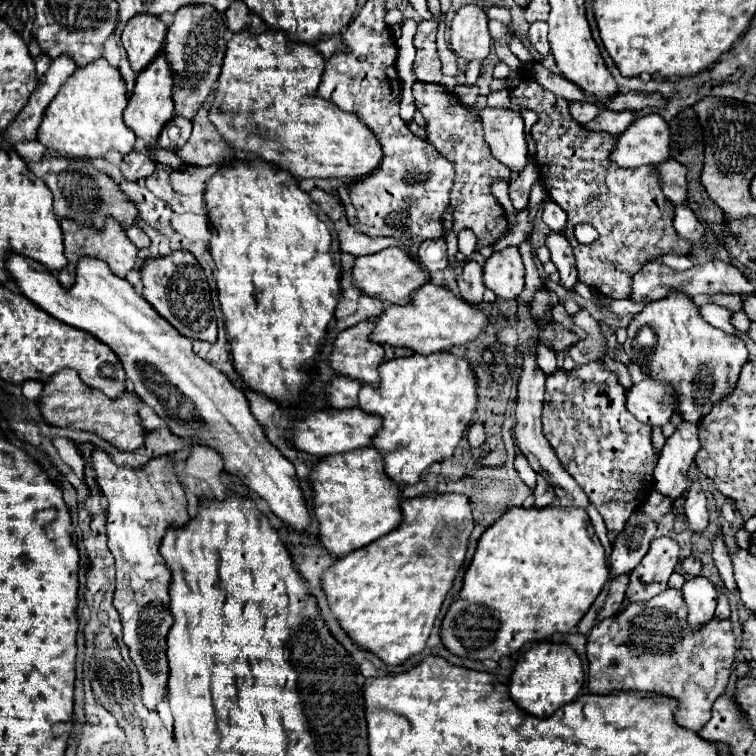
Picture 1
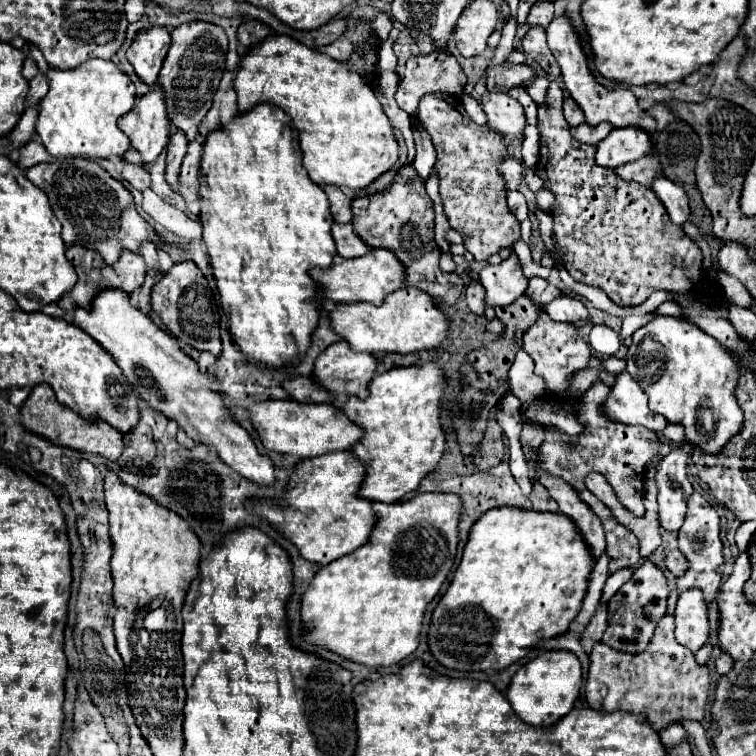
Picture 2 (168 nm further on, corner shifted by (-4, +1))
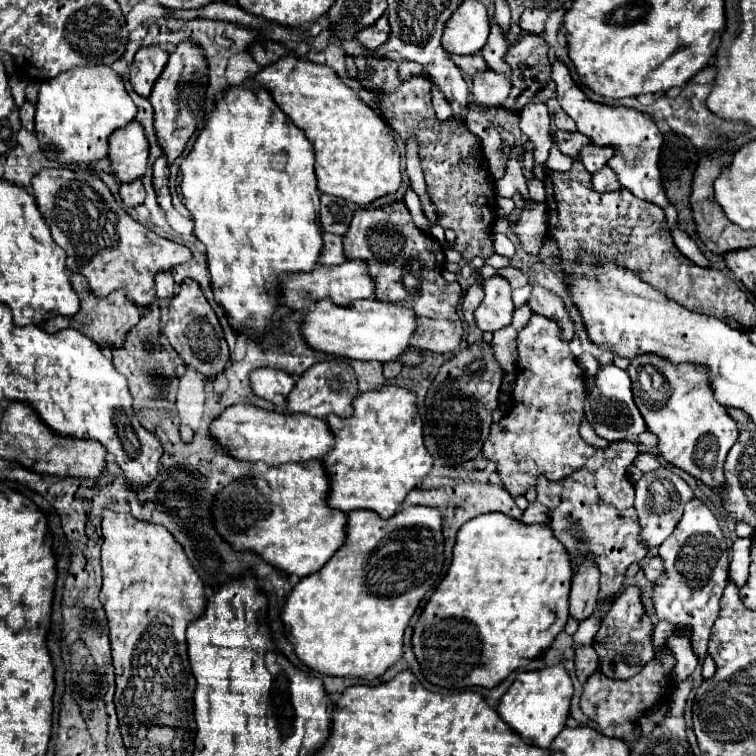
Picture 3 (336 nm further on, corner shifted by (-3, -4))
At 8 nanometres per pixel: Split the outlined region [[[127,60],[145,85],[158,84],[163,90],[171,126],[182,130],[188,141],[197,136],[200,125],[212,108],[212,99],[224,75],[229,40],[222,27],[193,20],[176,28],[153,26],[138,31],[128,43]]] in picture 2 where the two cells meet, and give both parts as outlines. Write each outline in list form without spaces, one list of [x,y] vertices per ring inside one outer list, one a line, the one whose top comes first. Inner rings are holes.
[[[193,20],[170,30],[171,45],[157,84],[162,87],[171,126],[182,130],[191,142],[197,136],[208,110],[212,108],[212,99],[224,75],[229,40],[222,27],[207,21]]]
[[[163,26],[138,31],[134,40],[128,43],[127,60],[145,85],[157,84],[170,45],[171,30]]]

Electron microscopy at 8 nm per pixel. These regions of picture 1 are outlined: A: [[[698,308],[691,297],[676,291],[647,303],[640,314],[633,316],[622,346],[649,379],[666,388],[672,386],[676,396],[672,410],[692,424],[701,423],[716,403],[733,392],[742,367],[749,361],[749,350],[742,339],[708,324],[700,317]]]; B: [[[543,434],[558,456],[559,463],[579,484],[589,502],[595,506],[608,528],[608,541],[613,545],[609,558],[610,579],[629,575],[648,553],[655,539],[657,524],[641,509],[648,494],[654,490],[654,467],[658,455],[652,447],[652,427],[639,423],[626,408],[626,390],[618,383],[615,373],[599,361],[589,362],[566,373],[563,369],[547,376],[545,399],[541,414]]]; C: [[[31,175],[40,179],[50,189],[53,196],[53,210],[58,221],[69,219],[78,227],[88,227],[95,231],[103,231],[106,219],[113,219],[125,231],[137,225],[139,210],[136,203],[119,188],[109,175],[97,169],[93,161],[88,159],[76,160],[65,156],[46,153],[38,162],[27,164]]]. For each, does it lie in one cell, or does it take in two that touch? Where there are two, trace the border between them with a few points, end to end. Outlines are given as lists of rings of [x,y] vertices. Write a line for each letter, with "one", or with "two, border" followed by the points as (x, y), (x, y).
A: one
B: two, border (640, 509), (625, 523), (613, 545)
C: one

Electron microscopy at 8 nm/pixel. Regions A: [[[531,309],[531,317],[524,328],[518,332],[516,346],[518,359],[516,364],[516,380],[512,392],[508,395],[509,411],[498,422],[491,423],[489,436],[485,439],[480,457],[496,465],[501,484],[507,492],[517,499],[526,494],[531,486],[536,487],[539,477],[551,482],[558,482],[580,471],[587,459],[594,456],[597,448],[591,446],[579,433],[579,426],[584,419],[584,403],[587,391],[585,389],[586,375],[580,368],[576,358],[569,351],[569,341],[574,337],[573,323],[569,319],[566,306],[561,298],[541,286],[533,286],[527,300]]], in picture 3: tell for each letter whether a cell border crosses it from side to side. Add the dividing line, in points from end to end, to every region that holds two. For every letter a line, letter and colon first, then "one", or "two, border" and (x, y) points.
A: two, border (531, 313), (539, 313), (551, 319), (558, 327), (559, 334), (568, 341)

